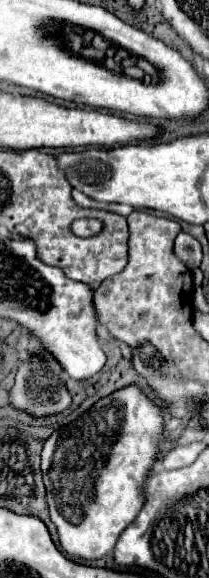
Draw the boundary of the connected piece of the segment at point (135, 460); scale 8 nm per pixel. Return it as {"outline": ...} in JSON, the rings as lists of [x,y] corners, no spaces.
{"outline":[[[127,386],[107,398],[101,398],[89,412],[69,426],[53,432],[45,442],[41,454],[41,472],[47,488],[47,506],[51,520],[57,526],[61,548],[69,556],[97,560],[113,552],[119,534],[135,520],[139,508],[143,506],[141,486],[159,456],[159,448],[153,444],[151,436],[161,434],[163,430],[163,410],[143,396],[137,386]]]}

